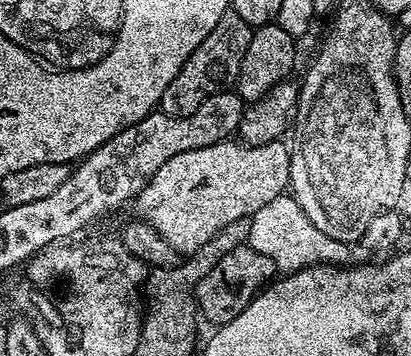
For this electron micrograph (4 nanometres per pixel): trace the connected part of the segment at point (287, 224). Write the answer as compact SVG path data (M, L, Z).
M282 194L257 210L253 217L247 244L273 260L276 269L283 274L327 263L334 266L348 265L353 259L353 248L327 236L319 230L291 194Z

